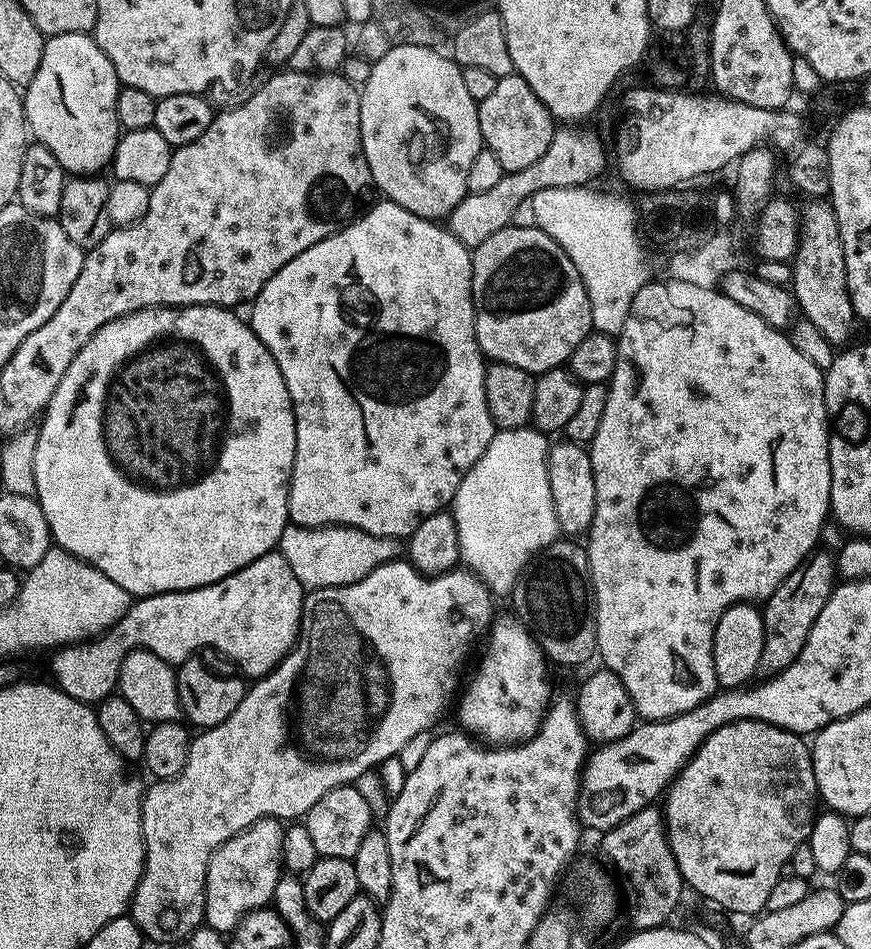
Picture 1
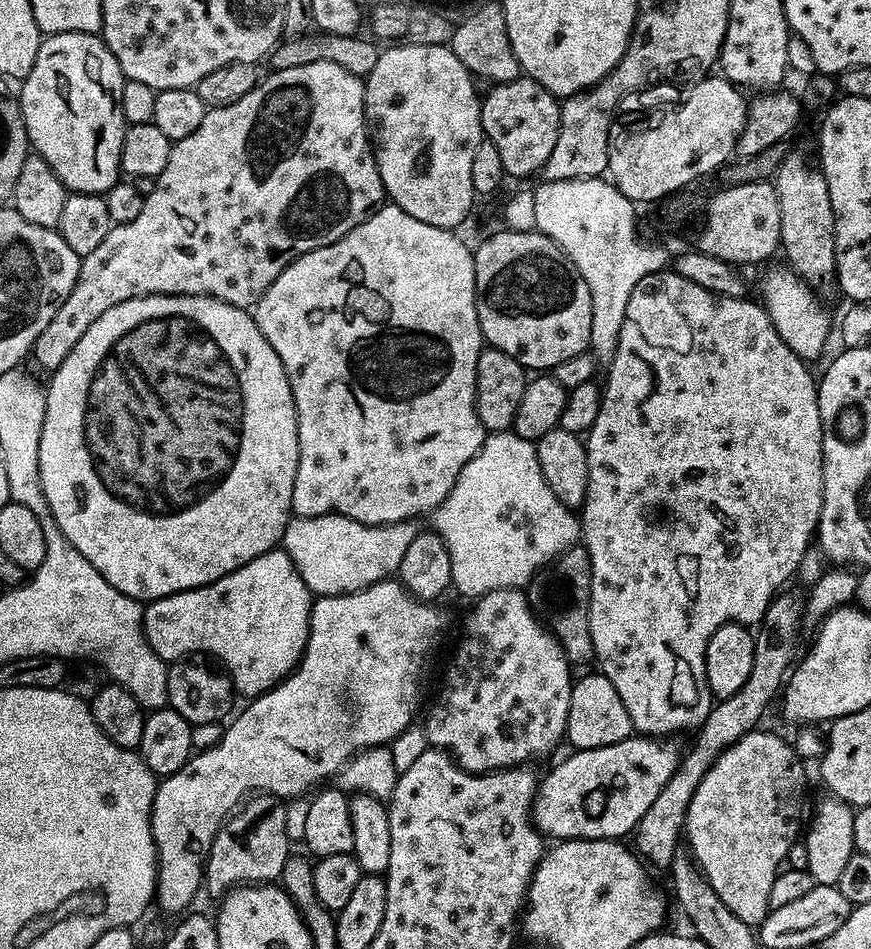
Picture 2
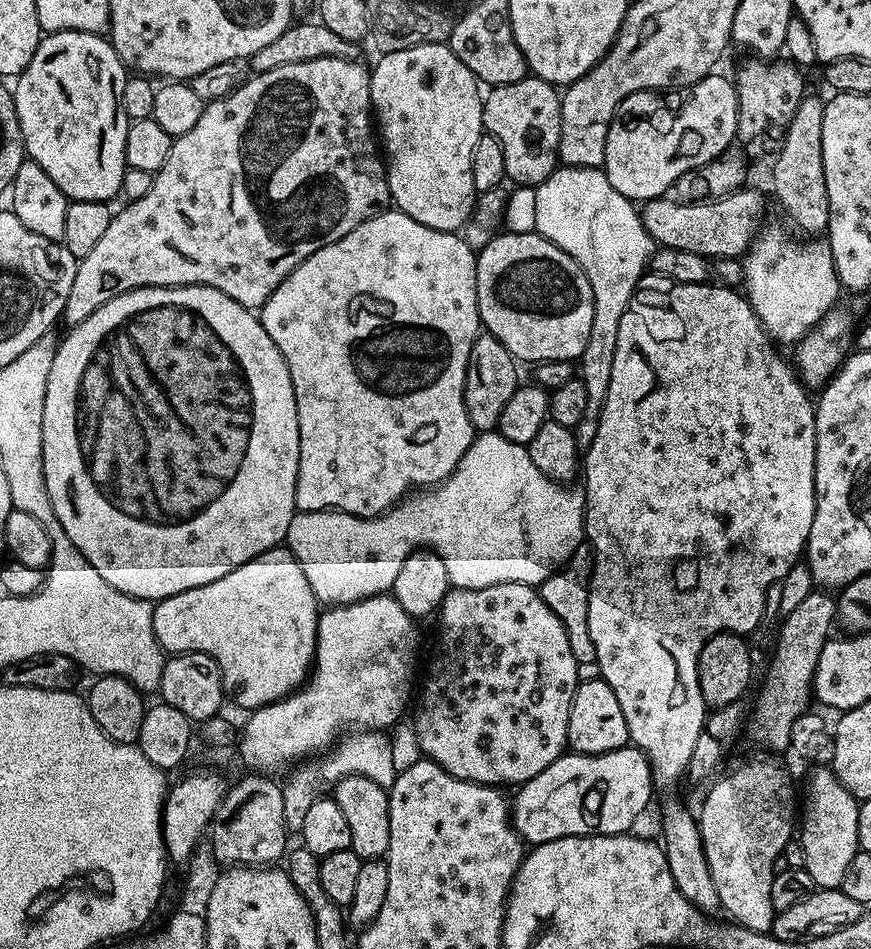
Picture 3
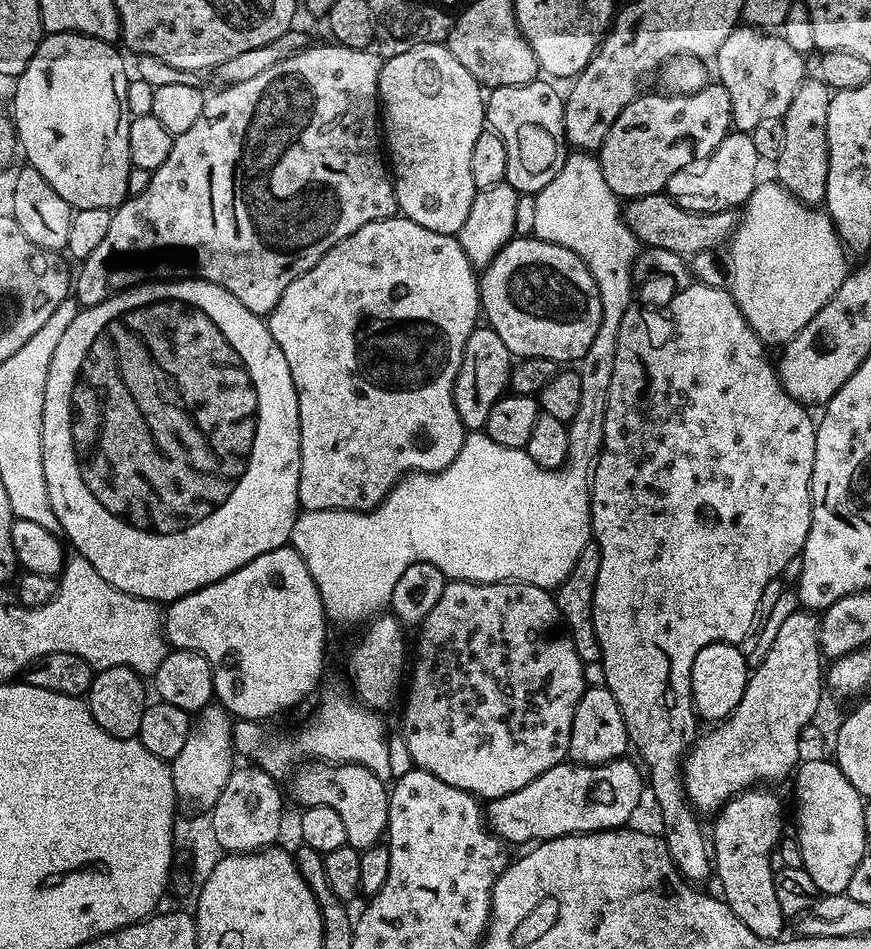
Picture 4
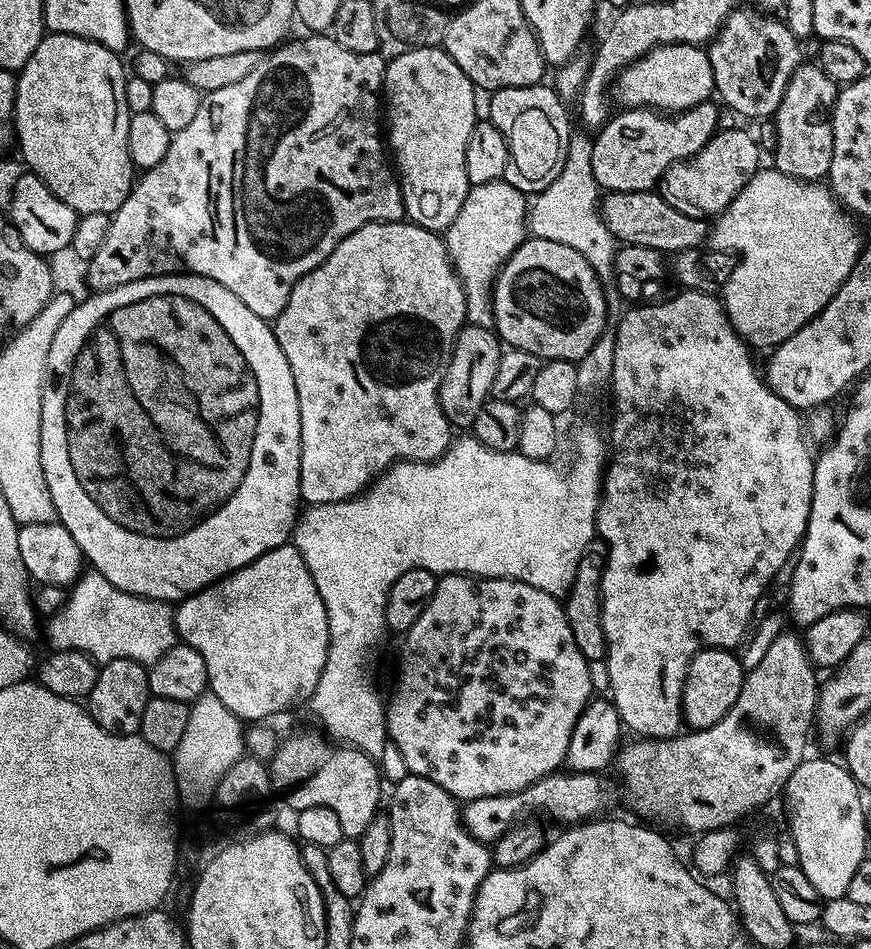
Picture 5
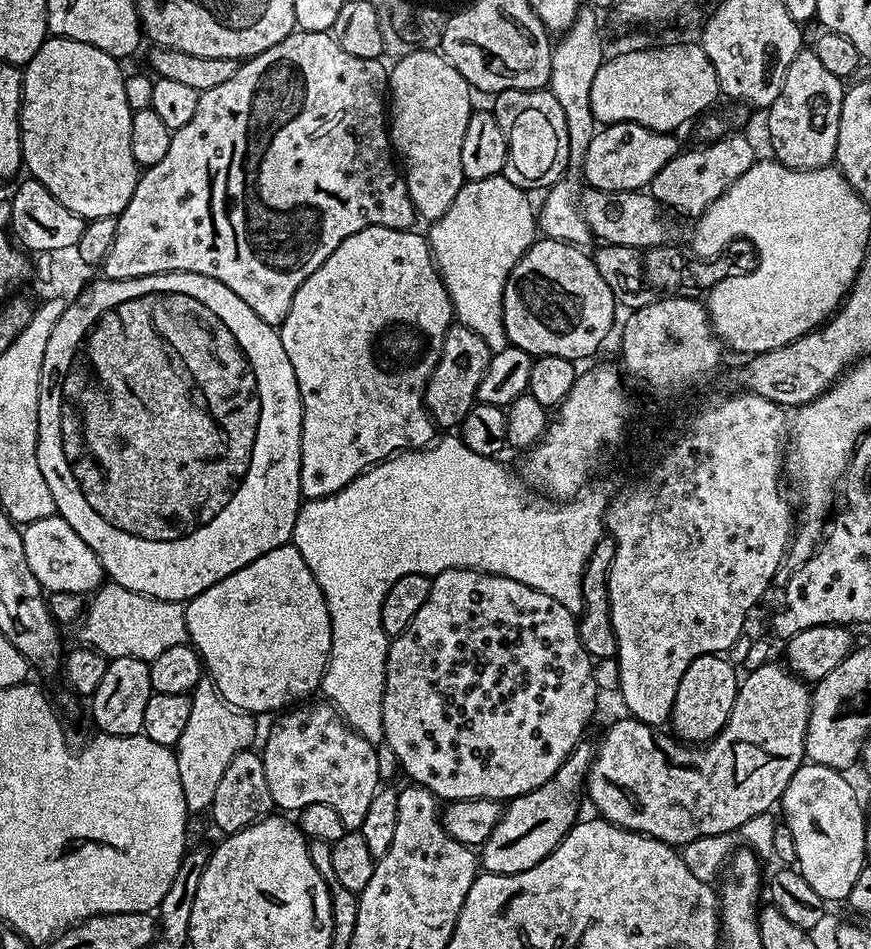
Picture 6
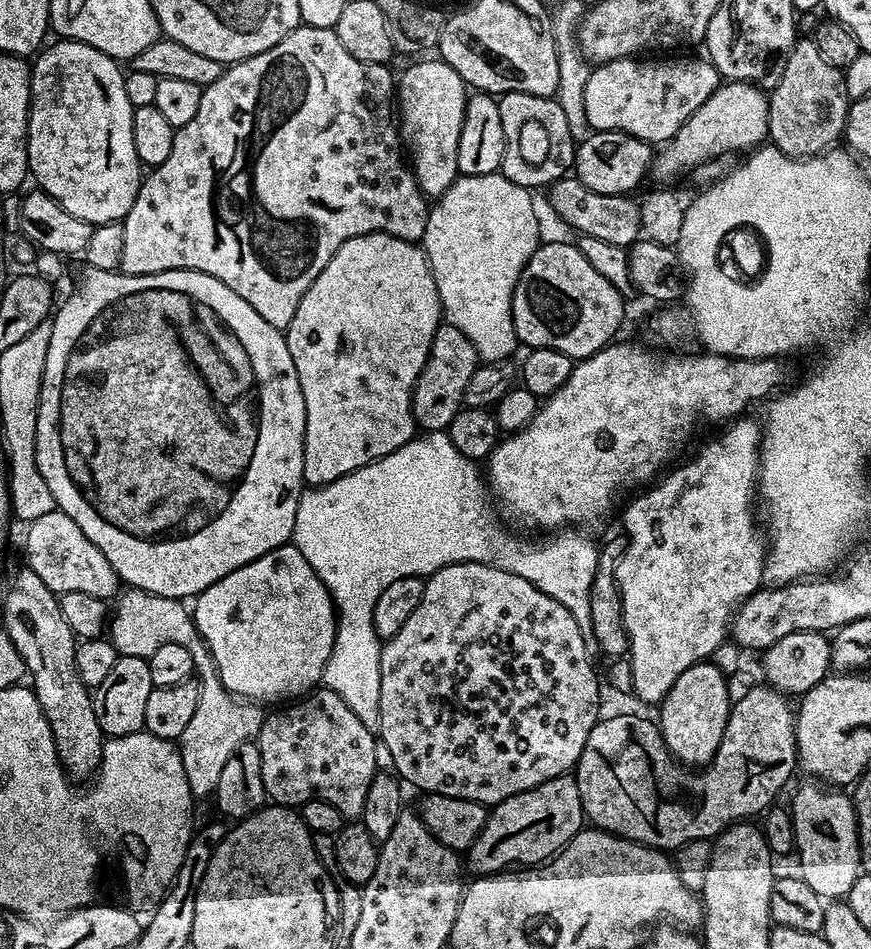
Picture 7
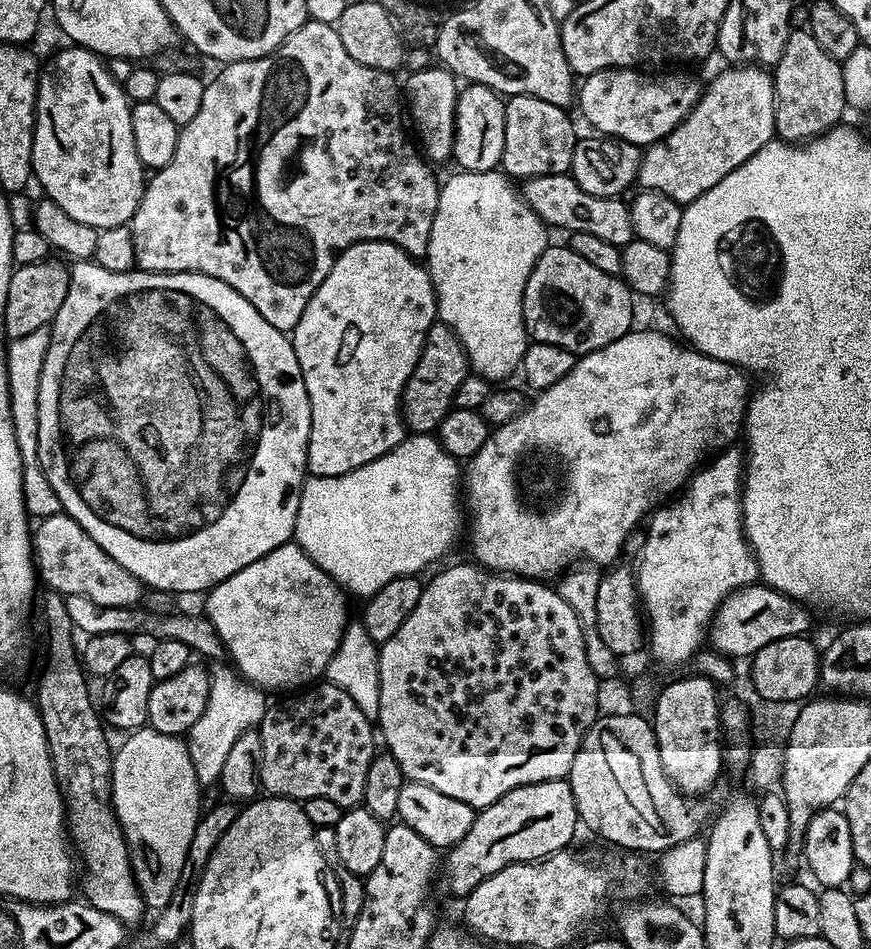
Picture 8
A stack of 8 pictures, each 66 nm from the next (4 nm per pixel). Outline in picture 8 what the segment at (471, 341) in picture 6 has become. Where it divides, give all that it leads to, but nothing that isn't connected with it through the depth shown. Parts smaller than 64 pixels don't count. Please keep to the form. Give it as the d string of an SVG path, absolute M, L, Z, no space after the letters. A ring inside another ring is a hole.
M439 322L432 324L418 358L418 366L414 366L414 374L410 374L400 399L400 415L404 418L407 431L412 434L435 433L446 414L453 409L458 386L469 375L468 355L454 330Z

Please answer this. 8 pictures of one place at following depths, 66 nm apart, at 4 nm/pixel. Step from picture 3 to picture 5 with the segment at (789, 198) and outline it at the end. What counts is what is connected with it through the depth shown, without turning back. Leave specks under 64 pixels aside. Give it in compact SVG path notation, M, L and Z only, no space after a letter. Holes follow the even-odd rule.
M801 62L796 67L774 117L776 123L774 167L777 172L805 182L820 182L827 177L830 158L834 158L832 111L836 105L837 91L837 84L822 71L819 63Z

